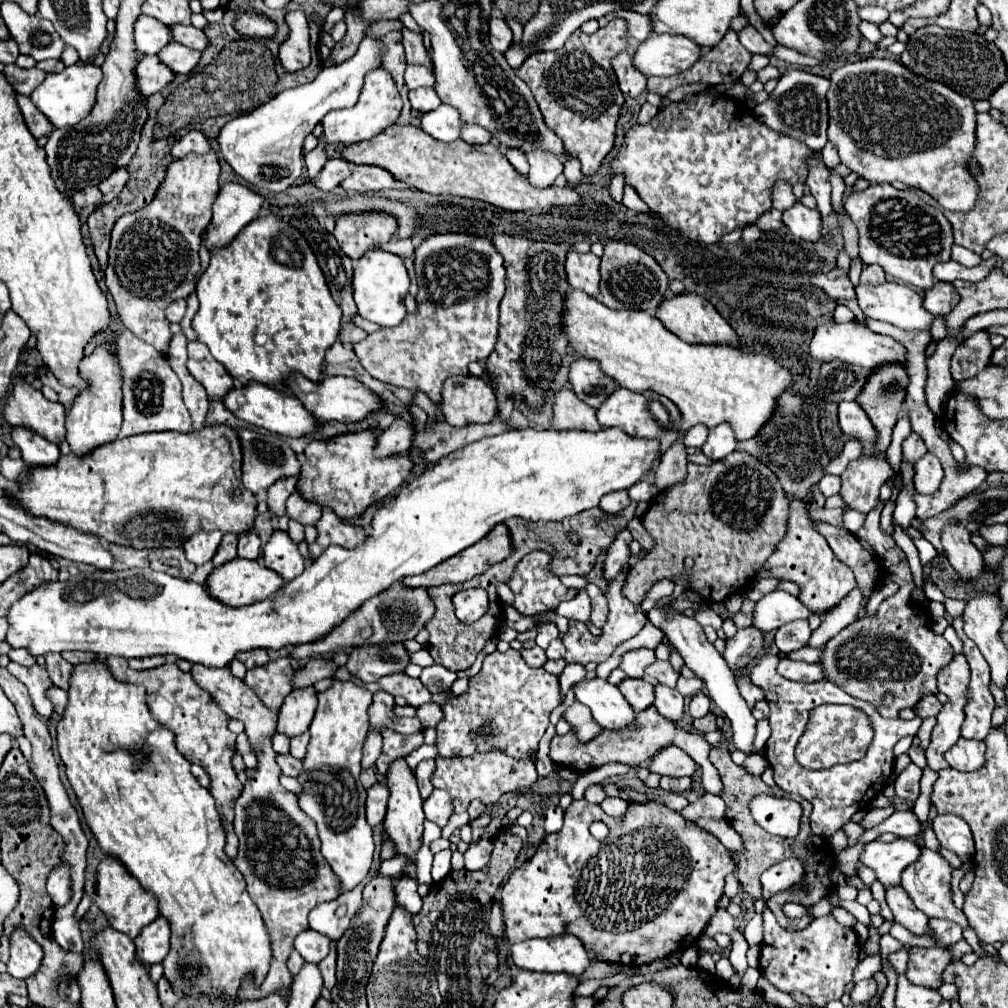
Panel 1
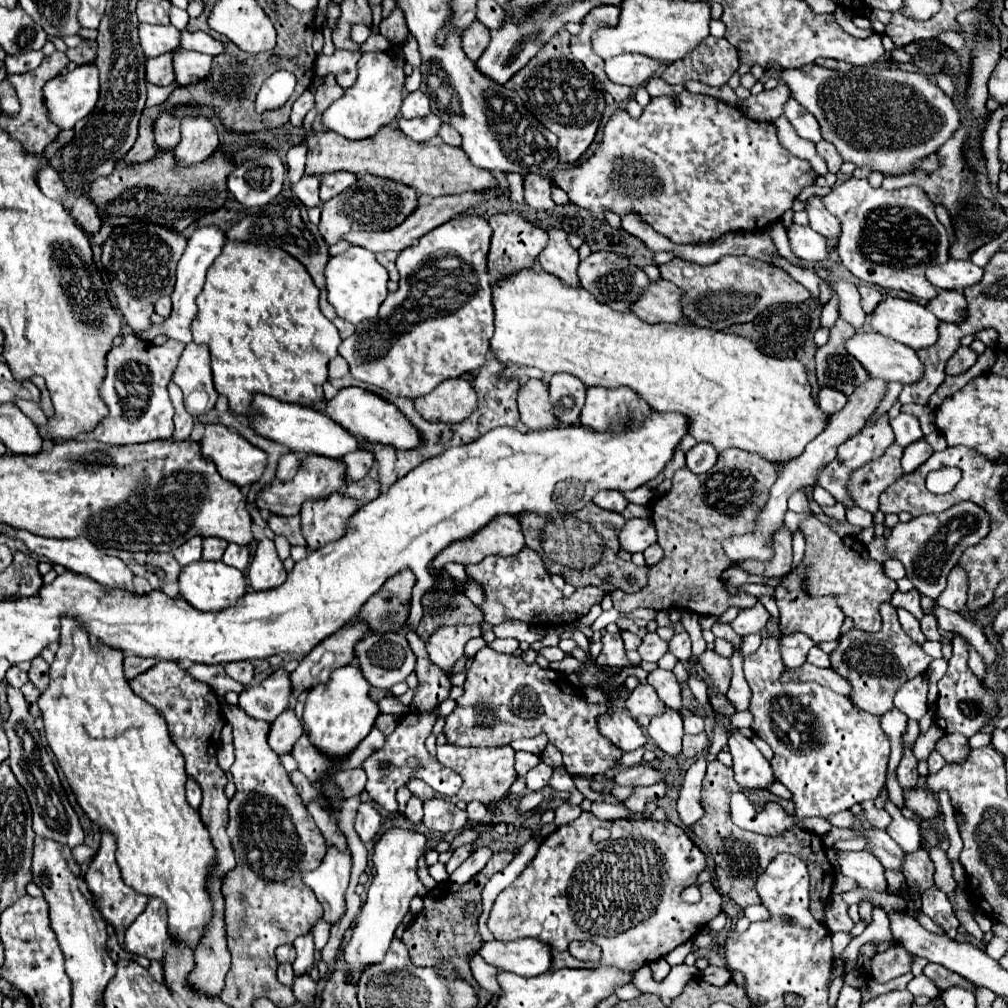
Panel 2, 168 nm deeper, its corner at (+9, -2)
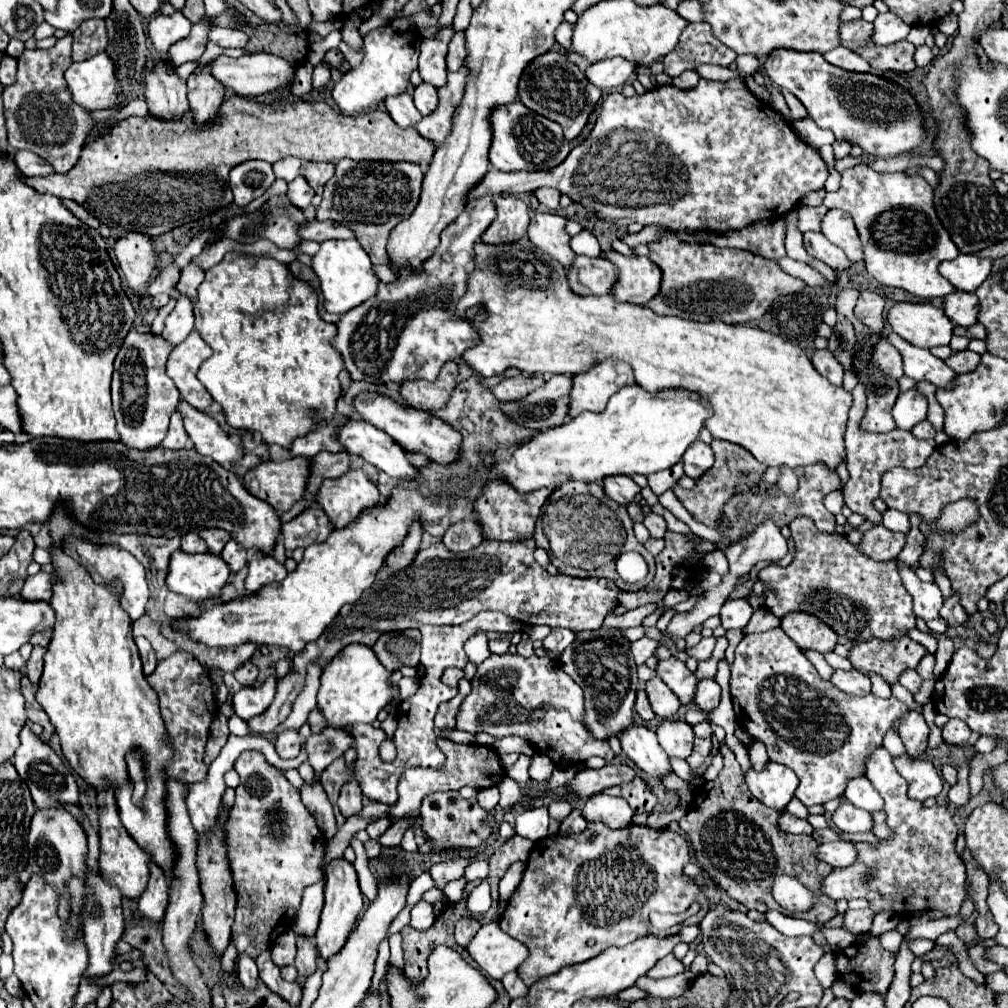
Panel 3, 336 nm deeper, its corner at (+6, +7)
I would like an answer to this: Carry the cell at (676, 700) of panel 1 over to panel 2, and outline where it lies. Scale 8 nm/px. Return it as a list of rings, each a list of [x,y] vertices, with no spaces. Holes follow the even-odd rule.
[[[665,709],[663,715],[653,717],[651,725],[647,727],[647,733],[667,755],[677,757],[681,753],[681,739],[685,731],[683,731],[683,719],[677,711]]]

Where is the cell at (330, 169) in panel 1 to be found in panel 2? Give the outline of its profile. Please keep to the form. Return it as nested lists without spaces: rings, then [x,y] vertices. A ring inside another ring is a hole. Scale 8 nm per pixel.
[[[315,175],[303,177],[291,189],[297,195],[297,199],[301,199],[301,203],[305,207],[317,207],[317,205],[321,205],[321,199],[319,199],[319,179]]]

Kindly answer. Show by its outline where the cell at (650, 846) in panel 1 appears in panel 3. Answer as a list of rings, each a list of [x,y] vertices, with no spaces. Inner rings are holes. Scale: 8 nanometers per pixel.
[[[588,822],[582,834],[538,840],[526,862],[522,882],[498,922],[506,934],[524,942],[530,950],[528,960],[518,968],[518,976],[530,986],[536,978],[554,974],[568,964],[586,962],[610,946],[626,946],[642,936],[668,938],[686,924],[700,922],[710,910],[710,900],[684,874],[688,862],[688,840],[670,828],[654,830],[630,824],[612,830],[604,822]],[[592,834],[596,834],[596,840],[588,842]],[[694,902],[698,910],[678,926],[658,930],[650,924],[650,912],[684,914]],[[588,940],[596,940],[596,944],[588,946]]]

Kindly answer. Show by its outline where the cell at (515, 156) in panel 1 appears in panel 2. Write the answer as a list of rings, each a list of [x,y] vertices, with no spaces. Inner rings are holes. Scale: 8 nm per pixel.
[[[505,175],[503,181],[509,183],[509,199],[515,203],[523,203],[523,177],[519,175]]]

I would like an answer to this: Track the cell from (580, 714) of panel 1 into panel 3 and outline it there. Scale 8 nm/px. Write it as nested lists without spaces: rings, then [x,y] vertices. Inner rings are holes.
[[[490,654],[472,678],[472,690],[460,704],[460,710],[456,714],[456,728],[466,732],[486,732],[496,738],[504,736],[520,736],[530,738],[540,754],[550,756],[550,760],[558,766],[576,766],[580,762],[586,762],[592,756],[600,756],[606,762],[614,760],[616,754],[610,748],[608,740],[598,740],[590,732],[590,728],[584,724],[584,694],[578,684],[572,682],[572,678],[560,668],[558,660],[552,660],[548,656],[530,656],[524,658],[520,654]]]

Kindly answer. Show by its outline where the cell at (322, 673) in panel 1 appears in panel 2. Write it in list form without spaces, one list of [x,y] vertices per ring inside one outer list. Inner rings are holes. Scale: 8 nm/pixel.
[[[277,669],[263,683],[247,687],[239,695],[239,707],[247,711],[249,717],[273,723],[289,705],[291,681],[289,673]]]

